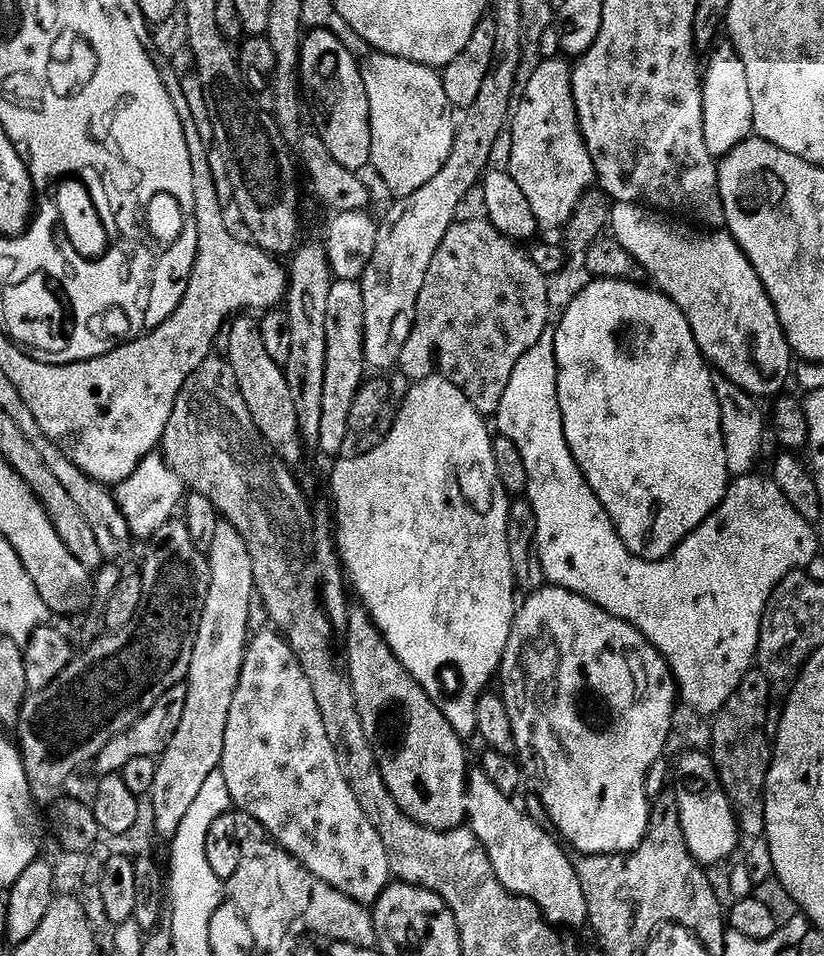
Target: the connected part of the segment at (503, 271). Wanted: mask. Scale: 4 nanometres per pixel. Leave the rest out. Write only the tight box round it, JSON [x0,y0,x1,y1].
[399,219,550,418]

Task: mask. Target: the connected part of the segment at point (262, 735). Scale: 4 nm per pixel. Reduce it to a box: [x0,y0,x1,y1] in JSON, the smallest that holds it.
[219,631,393,906]

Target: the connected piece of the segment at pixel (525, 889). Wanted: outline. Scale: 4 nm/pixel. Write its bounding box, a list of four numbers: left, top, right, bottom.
[468,770,588,928]

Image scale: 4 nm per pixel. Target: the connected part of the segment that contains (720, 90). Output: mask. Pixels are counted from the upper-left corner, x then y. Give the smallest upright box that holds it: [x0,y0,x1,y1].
[702,43,754,158]

